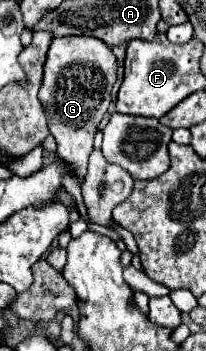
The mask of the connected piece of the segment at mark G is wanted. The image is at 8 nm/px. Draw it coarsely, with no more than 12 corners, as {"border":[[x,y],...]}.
{"border":[[94,37],[52,39],[40,89],[56,153],[80,181],[116,57]]}

